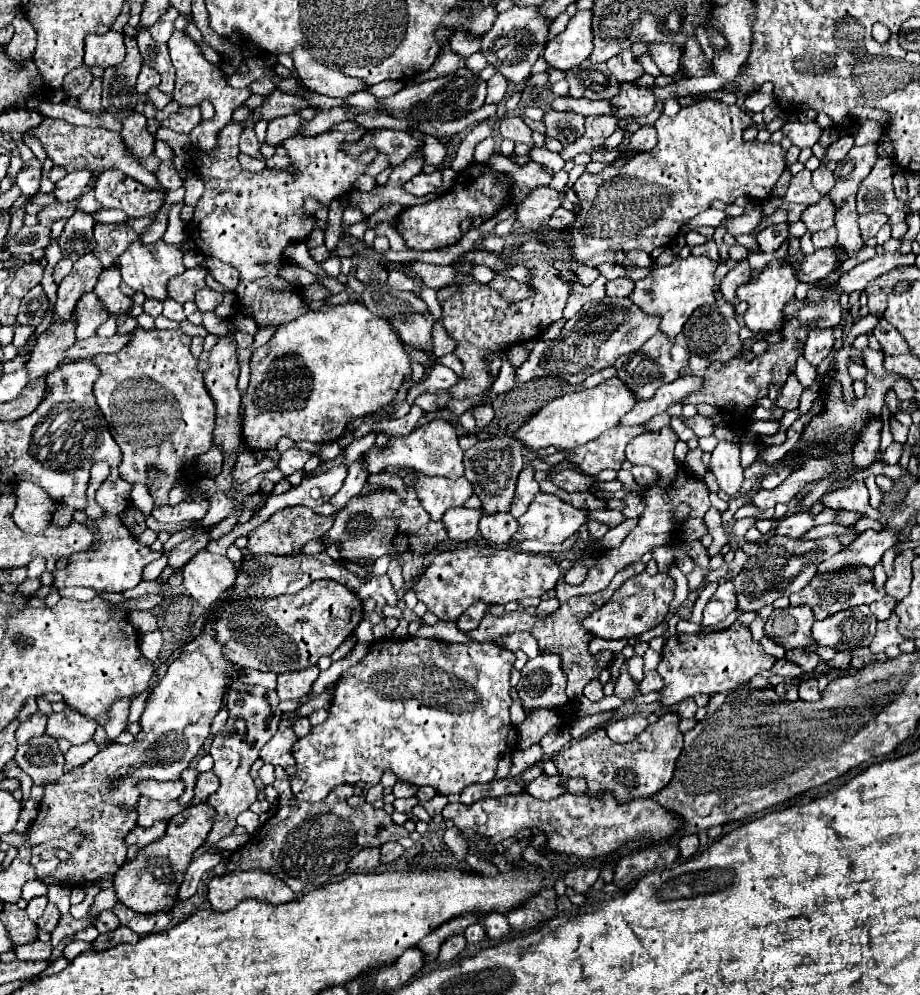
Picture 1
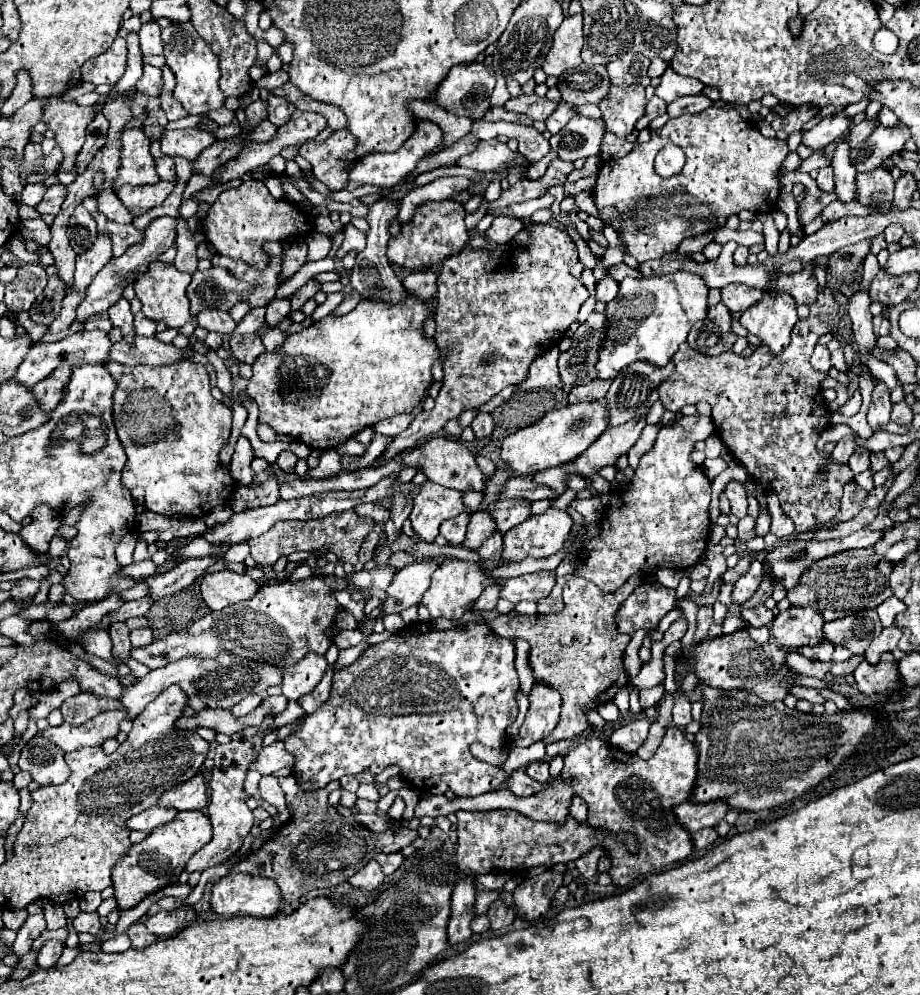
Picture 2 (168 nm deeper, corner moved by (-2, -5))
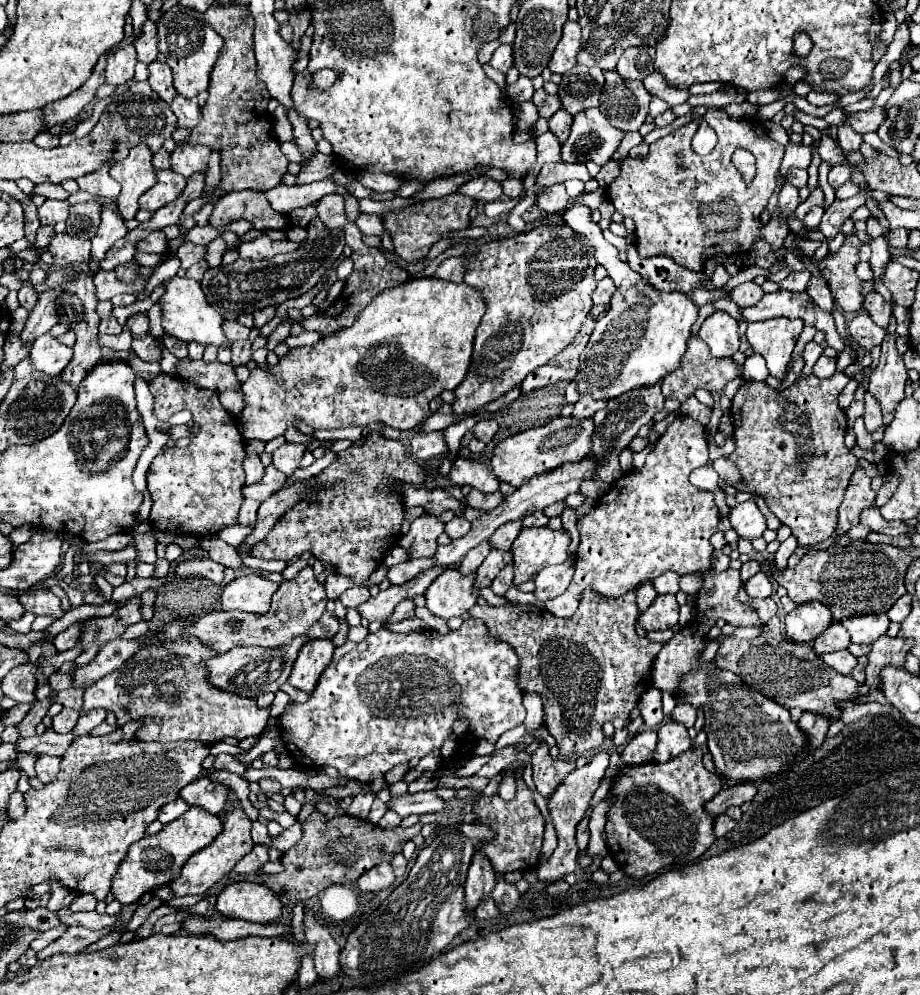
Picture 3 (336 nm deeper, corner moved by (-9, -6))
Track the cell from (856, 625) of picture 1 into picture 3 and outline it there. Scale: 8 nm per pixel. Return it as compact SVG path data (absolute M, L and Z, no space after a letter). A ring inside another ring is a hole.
M866 614L866 616L854 616L842 620L844 628L850 632L852 642L856 644L872 644L888 630L888 616L886 614Z

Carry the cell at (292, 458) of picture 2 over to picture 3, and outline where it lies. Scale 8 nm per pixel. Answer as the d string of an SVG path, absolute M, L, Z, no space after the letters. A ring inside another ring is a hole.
M286 442L286 444L282 444L280 448L276 448L272 452L272 464L280 472L284 472L286 476L290 476L298 468L304 450L306 450L304 444L290 444L290 442Z

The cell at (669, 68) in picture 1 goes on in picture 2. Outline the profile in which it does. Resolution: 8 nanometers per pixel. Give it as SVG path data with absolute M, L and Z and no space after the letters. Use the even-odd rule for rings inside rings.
M667 67L665 73L661 75L661 85L655 89L655 95L665 99L667 103L671 103L683 95L697 95L697 93L701 93L703 87L705 85L701 81L681 77L679 73L675 73L673 67Z

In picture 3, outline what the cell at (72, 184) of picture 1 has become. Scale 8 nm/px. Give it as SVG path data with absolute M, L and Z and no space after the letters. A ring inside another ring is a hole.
M46 200L44 210L38 210L40 224L54 226L56 222L64 222L68 218L68 200Z

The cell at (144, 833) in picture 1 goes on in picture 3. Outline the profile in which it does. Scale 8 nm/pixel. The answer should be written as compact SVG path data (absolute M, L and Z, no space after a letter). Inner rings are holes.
M176 798L174 802L168 802L164 808L160 808L158 820L160 820L162 824L168 824L168 822L172 822L172 820L180 818L180 816L182 816L182 814L184 814L188 808L190 808L190 804L188 804L186 800Z

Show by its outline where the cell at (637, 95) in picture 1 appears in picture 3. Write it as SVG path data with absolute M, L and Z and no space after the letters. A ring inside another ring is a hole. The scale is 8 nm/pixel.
M616 70L604 72L604 90L600 94L600 112L622 132L638 130L646 116L650 94L638 80L624 80Z

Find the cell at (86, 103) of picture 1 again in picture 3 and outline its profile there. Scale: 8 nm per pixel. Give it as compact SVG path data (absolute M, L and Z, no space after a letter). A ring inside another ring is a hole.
M102 166L96 174L90 174L88 178L78 178L80 190L94 194L94 196L104 196L104 198L118 198L120 194L120 184L108 174L110 166Z

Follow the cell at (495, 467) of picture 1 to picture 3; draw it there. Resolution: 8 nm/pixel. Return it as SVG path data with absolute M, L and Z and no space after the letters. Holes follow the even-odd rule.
M482 542L480 546L472 548L472 550L462 558L462 562L460 562L460 566L458 566L460 574L464 574L464 576L474 574L488 554L490 554L490 546L488 546L488 542Z

